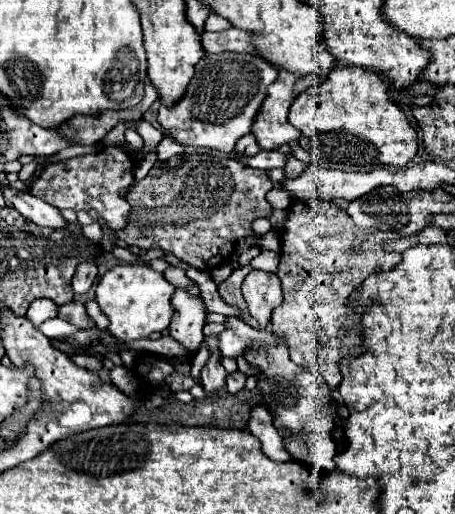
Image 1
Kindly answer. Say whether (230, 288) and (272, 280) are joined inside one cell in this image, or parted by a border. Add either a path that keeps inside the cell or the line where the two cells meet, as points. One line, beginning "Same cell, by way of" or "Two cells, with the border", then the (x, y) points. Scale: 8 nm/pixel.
Two cells, with the border (254, 269), (251, 273), (249, 273), (249, 275), (245, 277), (241, 289), (245, 303), (247, 304), (249, 315), (256, 321), (255, 327)

